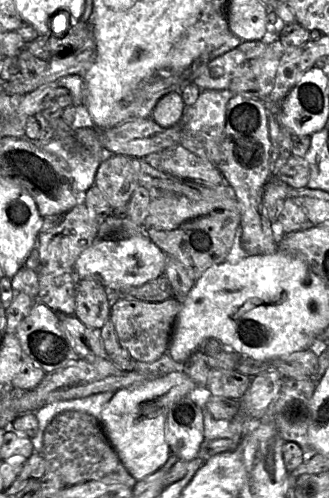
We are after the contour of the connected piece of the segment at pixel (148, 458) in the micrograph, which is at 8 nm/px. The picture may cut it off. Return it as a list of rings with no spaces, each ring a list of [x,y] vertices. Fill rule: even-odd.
[[[172,372],[139,385],[120,388],[101,411],[103,430],[121,462],[137,481],[158,471],[170,455],[165,440],[166,416],[171,405],[197,387],[187,375]]]

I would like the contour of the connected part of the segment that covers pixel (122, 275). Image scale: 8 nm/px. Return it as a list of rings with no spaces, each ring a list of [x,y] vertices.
[[[146,235],[120,240],[97,238],[76,260],[74,271],[79,279],[94,279],[110,289],[141,286],[164,274],[167,256]]]

